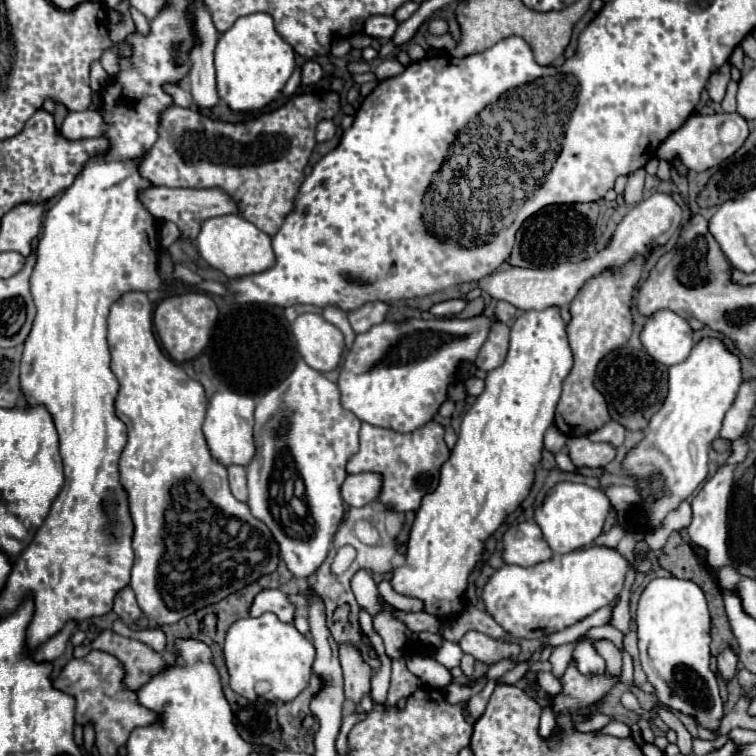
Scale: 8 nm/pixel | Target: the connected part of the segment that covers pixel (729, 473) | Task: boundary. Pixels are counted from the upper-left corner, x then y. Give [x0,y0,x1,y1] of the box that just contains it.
[687,438,747,568]

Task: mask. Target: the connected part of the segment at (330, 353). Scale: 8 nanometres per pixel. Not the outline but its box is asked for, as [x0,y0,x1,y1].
[291,312,345,372]

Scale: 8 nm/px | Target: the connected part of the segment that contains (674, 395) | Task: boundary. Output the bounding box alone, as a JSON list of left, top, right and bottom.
[623,338,741,530]

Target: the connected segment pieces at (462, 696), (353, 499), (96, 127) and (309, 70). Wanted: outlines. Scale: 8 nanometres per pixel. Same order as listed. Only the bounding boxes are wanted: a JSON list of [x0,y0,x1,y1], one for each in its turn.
[[445,684,485,702],[341,472,381,508],[61,110,105,140],[301,62,321,86]]

